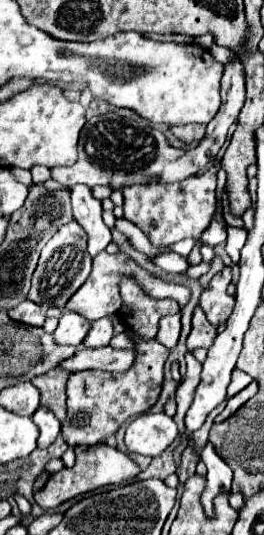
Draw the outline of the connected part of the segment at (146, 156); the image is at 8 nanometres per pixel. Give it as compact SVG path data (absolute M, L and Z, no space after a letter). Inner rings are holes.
M233 52L233 58L225 64L225 74L223 74L223 82L221 82L221 98L223 104L217 112L217 116L213 118L213 124L207 126L205 138L199 142L197 148L173 148L167 138L155 130L151 124L147 124L145 120L133 120L133 118L121 118L115 112L107 112L107 114L99 114L95 118L91 118L85 128L83 128L83 136L79 140L79 158L73 166L55 166L51 168L51 178L57 180L59 184L63 184L65 188L71 188L75 184L87 184L89 188L97 186L97 184L107 184L117 188L125 188L131 184L149 184L149 182L175 182L175 180L183 180L187 176L197 174L199 170L203 170L219 152L219 148L225 142L227 130L237 122L239 110L243 108L245 102L245 66L243 66L243 56ZM87 142L97 144L97 162L87 154L85 146Z

